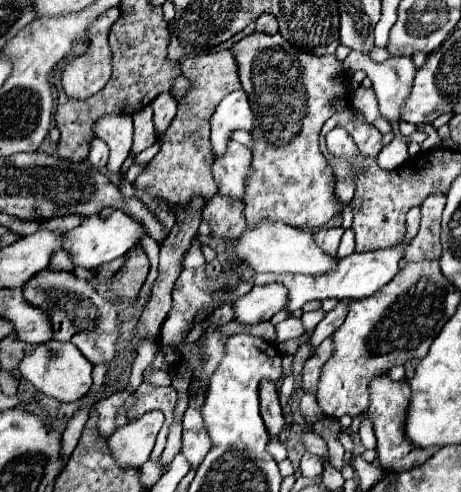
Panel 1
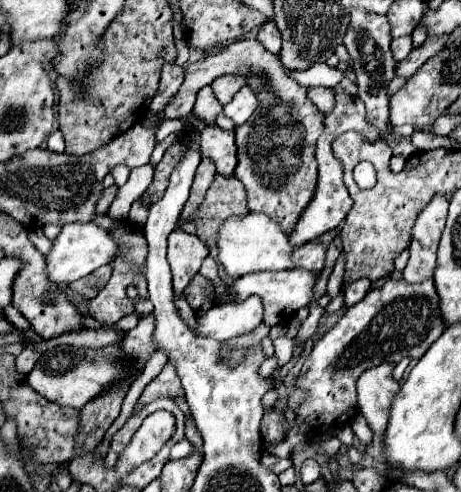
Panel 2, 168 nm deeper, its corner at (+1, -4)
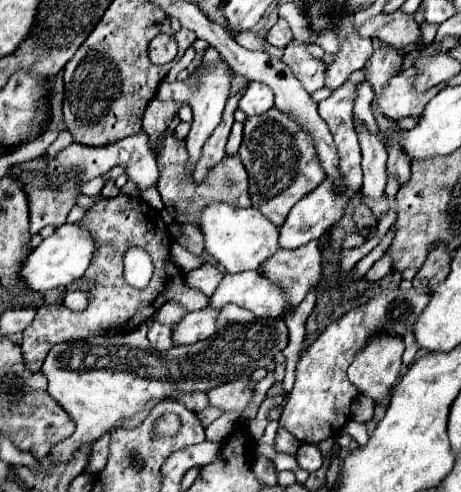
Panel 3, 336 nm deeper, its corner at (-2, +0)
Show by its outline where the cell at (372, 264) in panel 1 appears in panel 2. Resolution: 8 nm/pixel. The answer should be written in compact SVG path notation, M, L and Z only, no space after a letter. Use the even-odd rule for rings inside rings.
M287 269L287 271L259 271L259 273L249 273L239 277L233 285L231 291L237 293L235 301L243 301L249 295L259 295L263 299L263 307L265 307L265 315L263 315L263 323L267 325L277 325L281 323L281 315L289 317L291 311L297 311L301 307L307 307L313 299L315 299L315 283L319 281L321 273L313 275L313 271L301 271L301 269Z

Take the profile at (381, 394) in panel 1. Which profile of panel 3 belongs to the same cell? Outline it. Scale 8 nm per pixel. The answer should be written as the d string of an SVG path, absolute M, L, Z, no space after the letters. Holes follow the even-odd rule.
M376 333L366 347L356 353L354 363L348 367L348 379L374 401L388 397L392 383L402 367L404 341L398 335Z

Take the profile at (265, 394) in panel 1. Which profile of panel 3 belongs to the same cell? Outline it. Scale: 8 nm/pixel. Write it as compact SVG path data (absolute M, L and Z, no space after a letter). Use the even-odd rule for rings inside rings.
M282 427L278 429L278 433L276 433L276 441L274 441L274 449L278 451L278 453L288 453L288 455L296 455L296 451L298 451L298 447L300 447L300 443L296 443L296 439L288 433L288 431L284 431Z

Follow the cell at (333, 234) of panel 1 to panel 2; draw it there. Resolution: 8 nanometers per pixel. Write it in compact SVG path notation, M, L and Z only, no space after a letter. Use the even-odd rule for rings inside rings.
M309 241L293 251L293 261L297 263L297 267L309 271L321 271L325 267L325 255L327 255L325 245L321 245L319 241Z

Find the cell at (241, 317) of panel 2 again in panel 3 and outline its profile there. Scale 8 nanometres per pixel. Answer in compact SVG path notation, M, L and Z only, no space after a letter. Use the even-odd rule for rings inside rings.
M210 307L186 313L176 325L172 325L172 341L176 345L190 345L202 339L208 339L216 333L216 315Z

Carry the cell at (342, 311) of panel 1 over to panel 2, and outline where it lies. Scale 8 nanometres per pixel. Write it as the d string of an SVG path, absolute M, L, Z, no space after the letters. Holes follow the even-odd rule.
M357 279L357 281L349 283L345 287L345 307L349 309L351 305L359 303L365 297L365 293L369 291L369 287L371 287L371 281L369 279Z

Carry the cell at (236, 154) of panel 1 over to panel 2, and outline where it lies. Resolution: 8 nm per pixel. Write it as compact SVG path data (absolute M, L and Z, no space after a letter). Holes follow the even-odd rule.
M209 125L201 131L201 159L213 159L217 173L231 177L237 167L235 133L223 131L217 125Z

